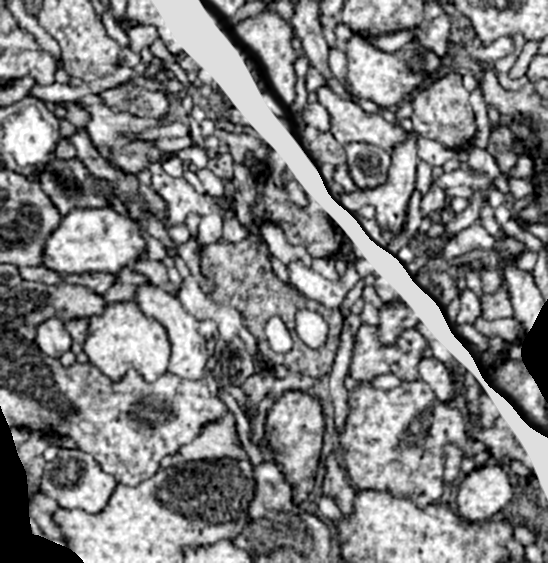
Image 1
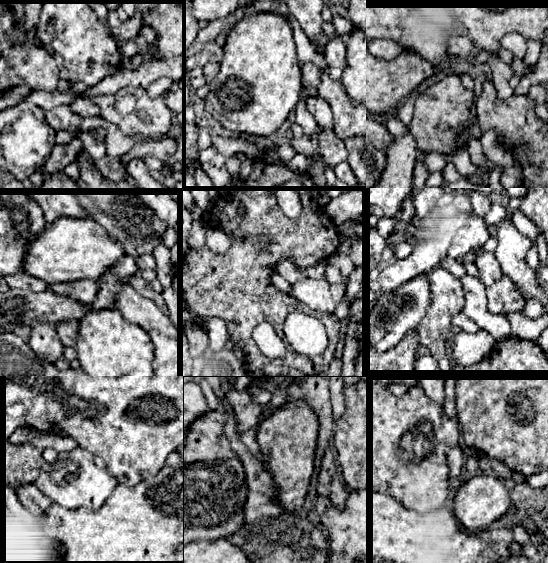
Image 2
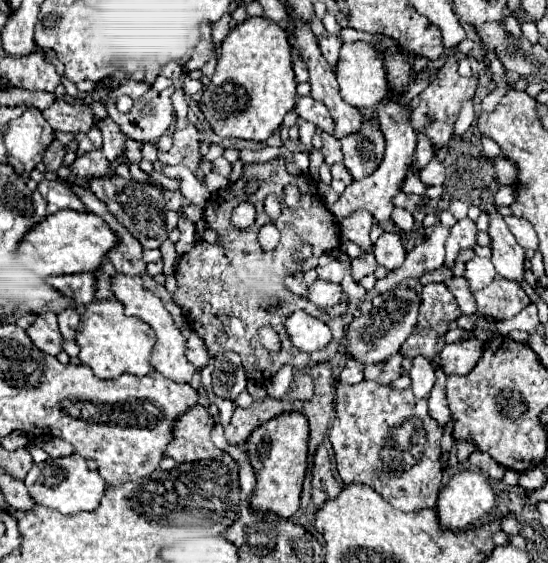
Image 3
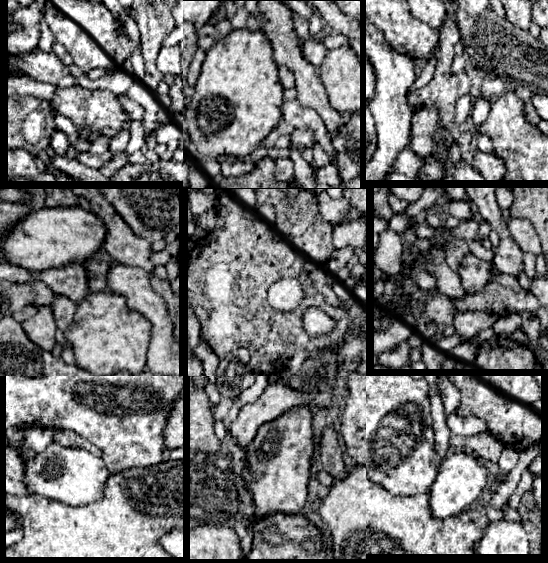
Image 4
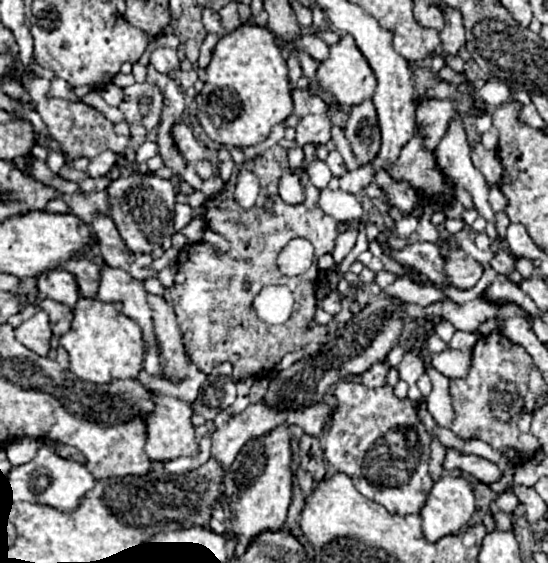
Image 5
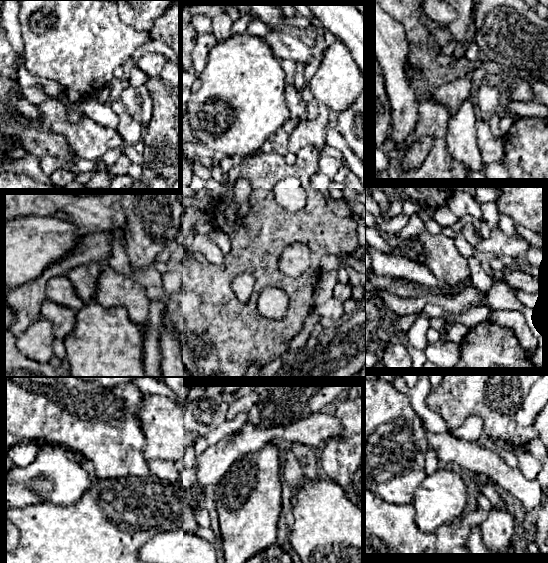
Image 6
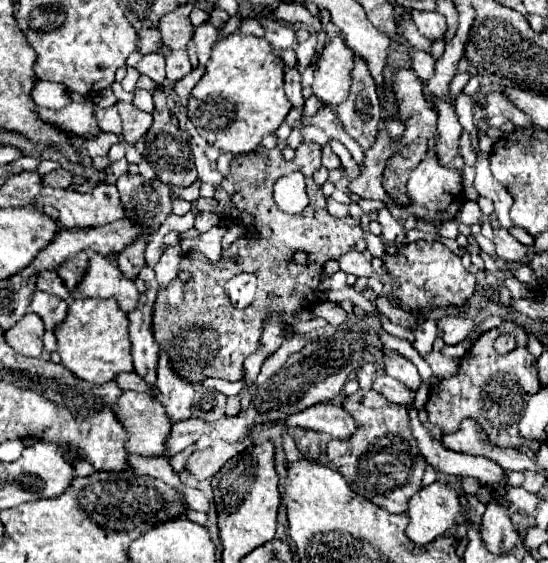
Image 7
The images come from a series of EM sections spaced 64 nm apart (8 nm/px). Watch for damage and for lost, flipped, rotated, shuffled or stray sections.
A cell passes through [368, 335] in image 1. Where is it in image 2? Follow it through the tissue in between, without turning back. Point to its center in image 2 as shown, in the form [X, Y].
[401, 360]

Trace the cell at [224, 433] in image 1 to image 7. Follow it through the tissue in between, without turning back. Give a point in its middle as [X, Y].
[148, 424]

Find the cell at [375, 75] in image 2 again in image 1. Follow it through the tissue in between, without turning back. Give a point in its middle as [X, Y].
[385, 79]

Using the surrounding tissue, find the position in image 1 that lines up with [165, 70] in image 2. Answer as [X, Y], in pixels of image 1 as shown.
[165, 67]

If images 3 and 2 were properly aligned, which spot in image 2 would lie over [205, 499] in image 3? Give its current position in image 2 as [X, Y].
[206, 500]

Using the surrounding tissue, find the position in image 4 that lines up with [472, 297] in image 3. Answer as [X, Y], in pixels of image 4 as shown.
[474, 298]

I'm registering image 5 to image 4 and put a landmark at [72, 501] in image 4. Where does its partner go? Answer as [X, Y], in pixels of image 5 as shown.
[64, 510]

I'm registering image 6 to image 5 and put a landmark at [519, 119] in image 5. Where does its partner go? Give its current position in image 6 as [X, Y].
[530, 109]

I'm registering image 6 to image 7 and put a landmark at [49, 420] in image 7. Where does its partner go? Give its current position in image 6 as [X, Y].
[56, 423]

